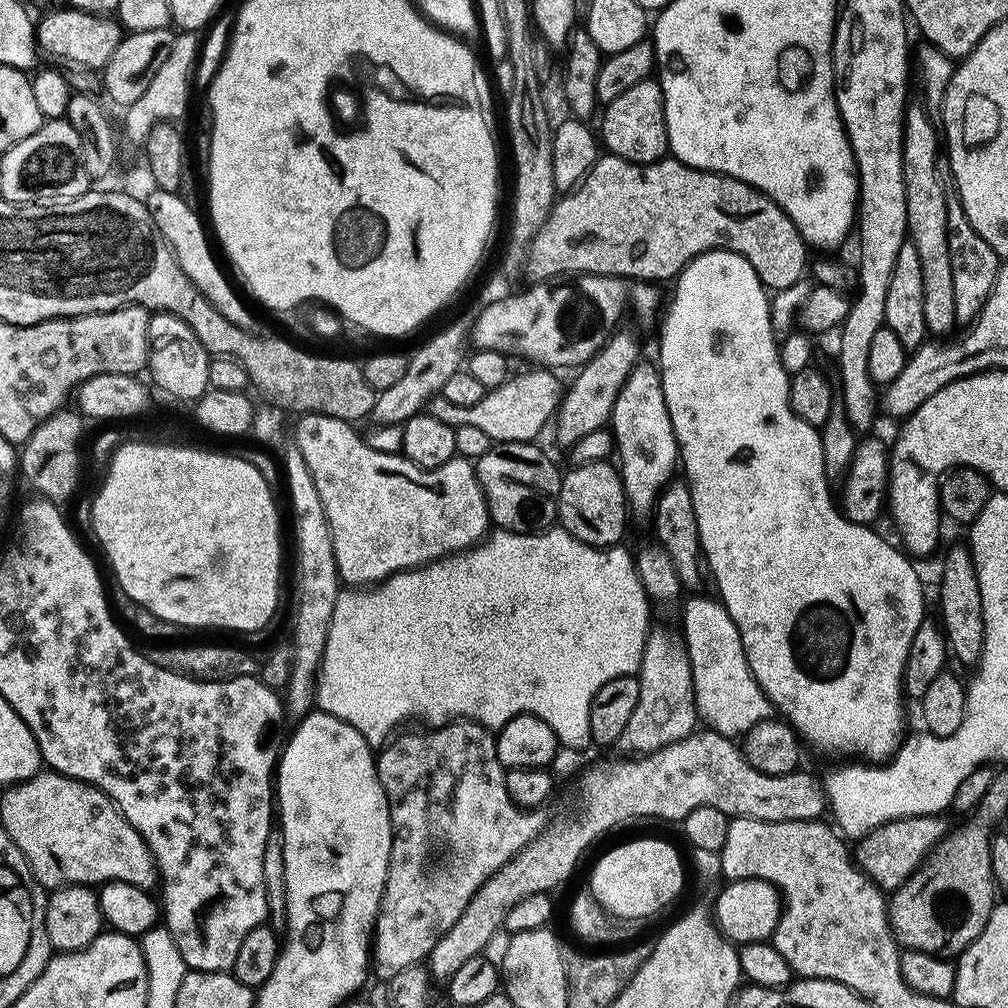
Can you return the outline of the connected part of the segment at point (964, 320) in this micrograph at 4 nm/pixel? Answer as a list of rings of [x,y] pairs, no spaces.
[[[947,154],[941,155],[938,162],[938,174],[946,190],[946,214],[948,215],[948,241],[950,242],[950,266],[954,270],[954,306],[956,318],[961,325],[971,325],[982,314],[994,286],[998,282],[998,274],[1002,267],[1000,255],[970,226],[970,218],[966,218],[966,206],[962,206],[962,198],[958,194],[958,186],[954,178],[952,163]]]

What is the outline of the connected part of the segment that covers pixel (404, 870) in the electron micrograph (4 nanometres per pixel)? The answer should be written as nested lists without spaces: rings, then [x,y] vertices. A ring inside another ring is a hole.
[[[461,720],[454,724],[433,727],[428,732],[408,732],[397,735],[383,749],[384,753],[379,753],[378,767],[380,770],[380,781],[388,795],[388,805],[392,811],[392,861],[390,862],[390,874],[388,875],[388,885],[384,891],[384,901],[380,907],[380,917],[376,919],[376,935],[374,937],[374,972],[381,976],[385,982],[391,982],[397,975],[408,970],[415,969],[416,964],[420,964],[429,959],[432,951],[438,946],[438,942],[443,936],[448,936],[450,930],[466,914],[466,908],[484,886],[486,886],[492,876],[501,872],[514,857],[524,849],[530,847],[538,837],[544,835],[546,819],[544,812],[540,810],[522,810],[519,804],[515,804],[508,789],[508,772],[498,758],[496,749],[496,736],[489,729],[472,720]]]

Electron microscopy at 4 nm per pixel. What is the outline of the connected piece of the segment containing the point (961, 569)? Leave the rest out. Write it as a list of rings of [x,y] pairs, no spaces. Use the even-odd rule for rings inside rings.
[[[971,547],[952,548],[944,560],[944,577],[940,580],[940,616],[955,663],[957,660],[969,670],[975,669],[984,653],[986,622],[982,610],[982,586],[978,582],[976,559],[972,556]]]

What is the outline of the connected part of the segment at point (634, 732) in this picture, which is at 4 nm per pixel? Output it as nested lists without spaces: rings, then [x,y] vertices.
[[[660,628],[657,632],[656,629],[649,631],[638,679],[642,694],[638,698],[638,707],[634,709],[634,715],[626,726],[626,734],[622,734],[619,751],[635,754],[637,757],[650,756],[663,748],[689,740],[698,728],[696,687],[688,648],[677,633],[675,636],[668,628]]]

